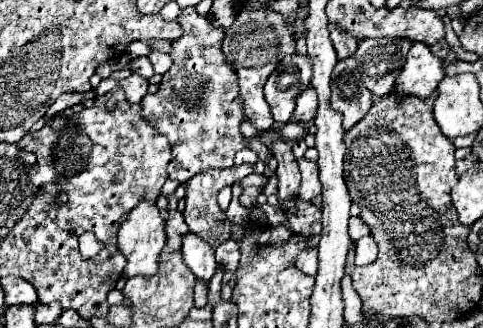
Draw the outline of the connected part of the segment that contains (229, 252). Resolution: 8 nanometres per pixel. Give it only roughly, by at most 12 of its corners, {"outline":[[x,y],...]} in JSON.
{"outline":[[228,240],[216,249],[218,269],[236,271],[238,243]]}

